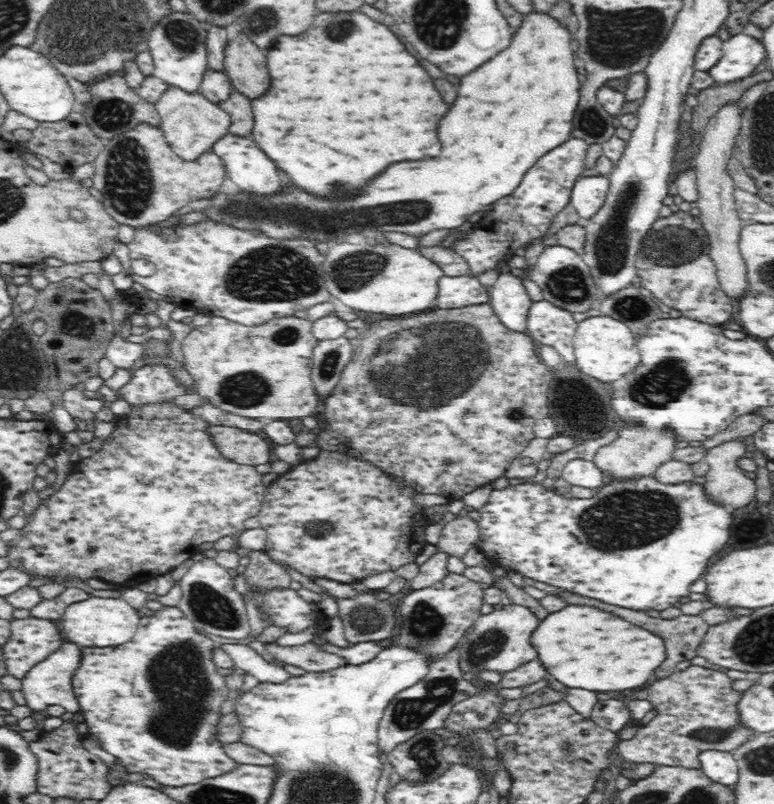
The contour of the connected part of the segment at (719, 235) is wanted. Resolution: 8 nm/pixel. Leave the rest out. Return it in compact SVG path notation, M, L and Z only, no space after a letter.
M730 100L722 104L716 110L716 114L709 118L692 160L692 165L697 169L699 197L696 202L700 210L699 220L702 220L708 237L708 253L718 269L718 279L722 290L730 298L734 298L734 301L738 296L742 296L748 287L747 267L739 250L739 235L743 228L742 219L735 206L734 179L726 171L742 124L742 113L738 101Z

